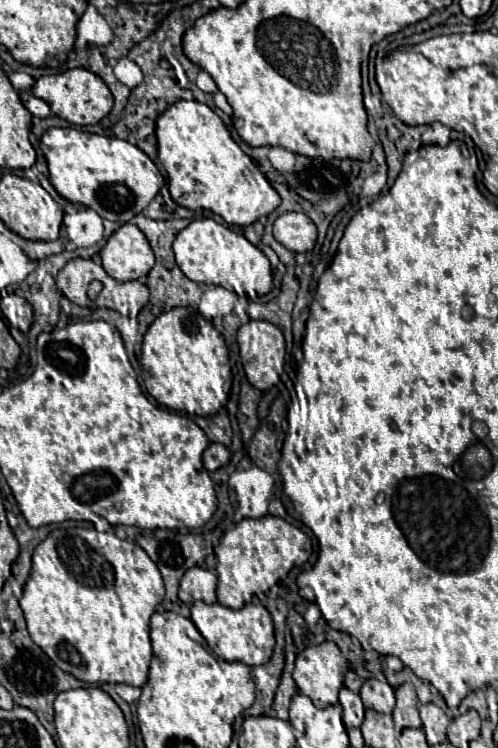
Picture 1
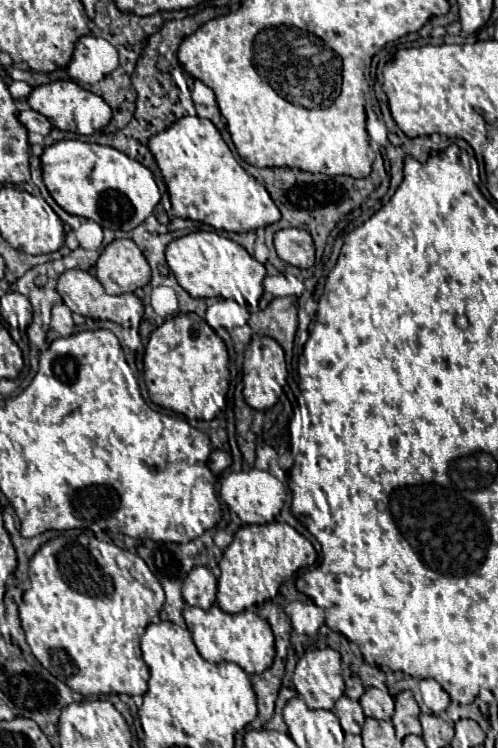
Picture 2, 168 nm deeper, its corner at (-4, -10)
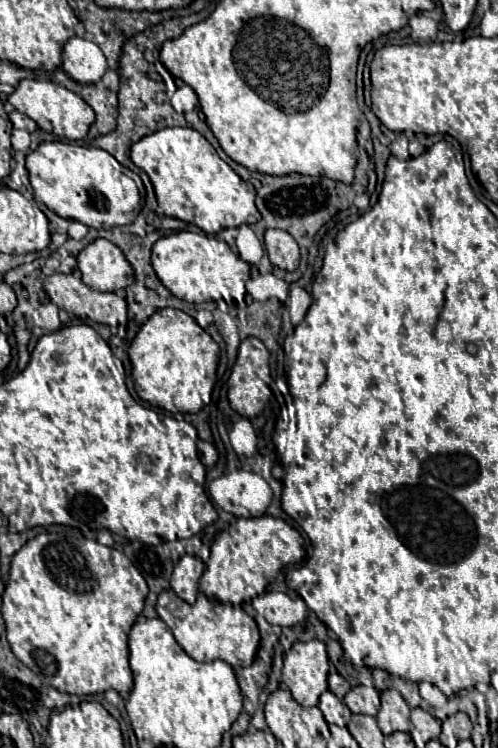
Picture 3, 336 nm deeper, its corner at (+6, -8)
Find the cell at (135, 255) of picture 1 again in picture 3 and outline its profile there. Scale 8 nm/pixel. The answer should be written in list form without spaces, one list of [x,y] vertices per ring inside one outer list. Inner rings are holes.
[[[96,239],[78,255],[82,281],[94,291],[118,291],[134,283],[134,269],[122,249],[108,239]]]

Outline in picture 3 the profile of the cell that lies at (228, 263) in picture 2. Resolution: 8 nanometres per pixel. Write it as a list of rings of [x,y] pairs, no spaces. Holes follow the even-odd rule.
[[[172,233],[158,239],[152,247],[152,267],[160,281],[170,289],[176,297],[188,303],[204,303],[224,299],[230,309],[244,309],[246,297],[246,281],[250,279],[250,265],[242,261],[226,241],[216,237],[206,237],[204,233]]]

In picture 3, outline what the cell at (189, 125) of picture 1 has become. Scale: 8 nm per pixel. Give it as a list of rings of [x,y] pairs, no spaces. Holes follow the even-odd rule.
[[[166,127],[152,135],[146,135],[142,141],[132,145],[130,157],[132,157],[134,165],[138,165],[140,169],[144,169],[148,173],[148,177],[154,185],[156,199],[158,199],[158,214],[192,223],[210,235],[214,235],[226,227],[252,225],[252,223],[260,221],[260,213],[255,205],[254,187],[242,181],[230,169],[230,165],[218,157],[216,149],[206,141],[206,137],[192,127]]]

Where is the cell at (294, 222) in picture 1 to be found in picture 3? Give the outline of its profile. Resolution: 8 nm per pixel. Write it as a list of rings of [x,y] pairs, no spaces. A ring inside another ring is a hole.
[[[268,229],[264,235],[264,245],[272,265],[286,271],[294,271],[298,267],[300,251],[298,251],[298,243],[290,233],[282,229]]]

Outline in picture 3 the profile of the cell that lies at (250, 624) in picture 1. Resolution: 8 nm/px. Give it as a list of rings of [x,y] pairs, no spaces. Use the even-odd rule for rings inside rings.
[[[174,591],[160,593],[156,611],[160,619],[172,629],[180,647],[196,661],[214,661],[222,659],[232,667],[248,667],[252,665],[258,645],[260,645],[260,631],[256,621],[244,613],[240,607],[214,603],[204,593],[198,595],[196,603],[190,605],[182,601]]]

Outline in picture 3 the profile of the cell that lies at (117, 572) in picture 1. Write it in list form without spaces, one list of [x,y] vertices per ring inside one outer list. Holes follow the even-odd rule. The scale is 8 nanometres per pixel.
[[[40,533],[38,537],[30,539],[12,559],[10,565],[10,581],[6,585],[6,591],[2,595],[2,617],[6,621],[6,637],[12,645],[14,655],[30,667],[36,675],[40,675],[46,683],[56,687],[58,691],[72,693],[72,695],[92,695],[92,693],[104,693],[108,689],[114,689],[118,693],[128,693],[132,689],[130,681],[130,665],[128,665],[128,627],[134,625],[136,617],[144,609],[144,599],[148,595],[148,585],[144,577],[138,573],[138,569],[132,565],[132,561],[106,545],[100,545],[98,541],[88,541],[82,535],[80,537],[70,537],[70,535],[60,535],[60,533]]]

